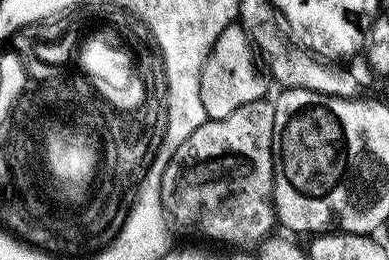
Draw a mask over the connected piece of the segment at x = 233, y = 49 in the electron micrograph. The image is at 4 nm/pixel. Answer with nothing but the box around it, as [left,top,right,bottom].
[198,24,268,119]

